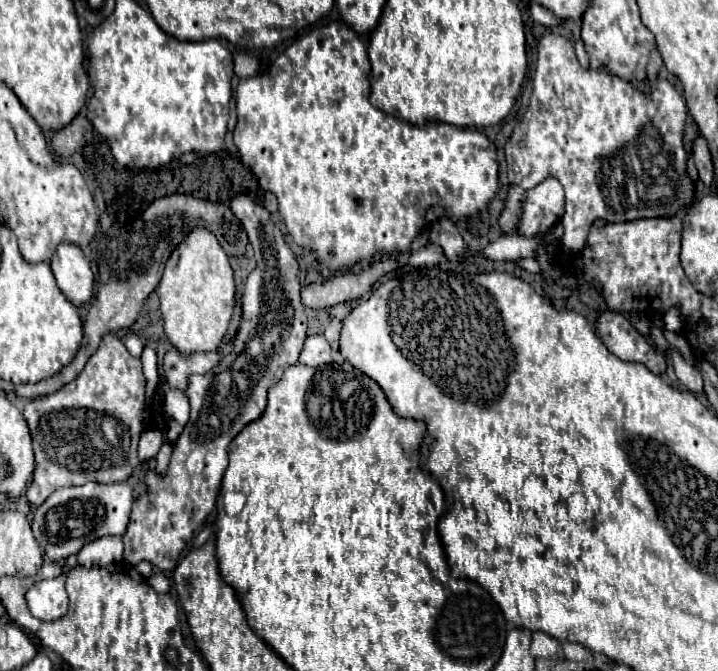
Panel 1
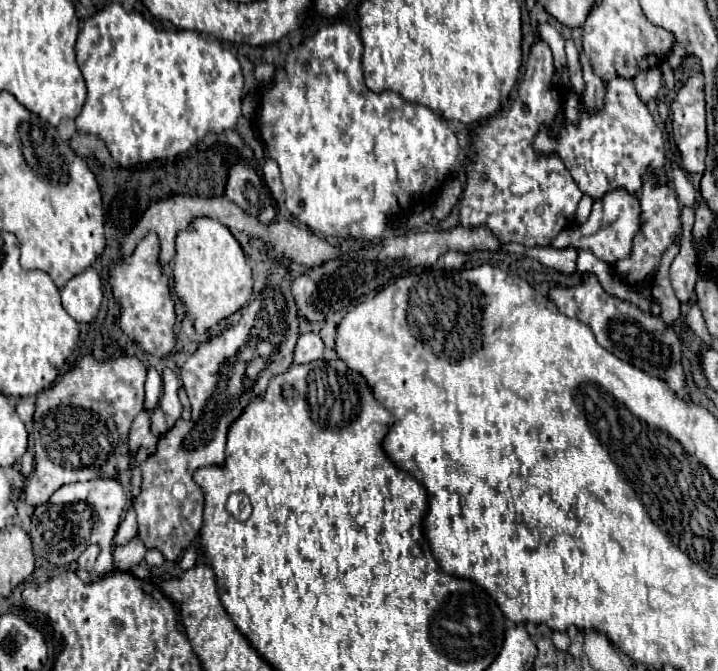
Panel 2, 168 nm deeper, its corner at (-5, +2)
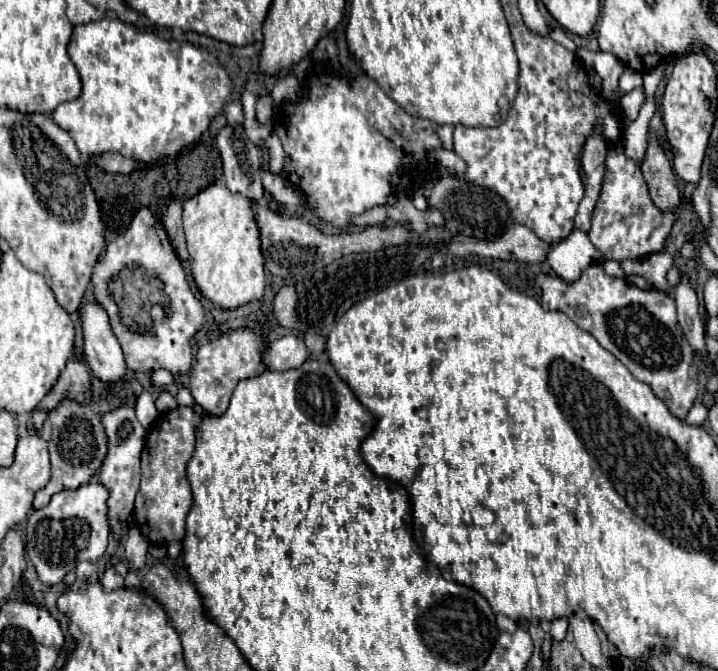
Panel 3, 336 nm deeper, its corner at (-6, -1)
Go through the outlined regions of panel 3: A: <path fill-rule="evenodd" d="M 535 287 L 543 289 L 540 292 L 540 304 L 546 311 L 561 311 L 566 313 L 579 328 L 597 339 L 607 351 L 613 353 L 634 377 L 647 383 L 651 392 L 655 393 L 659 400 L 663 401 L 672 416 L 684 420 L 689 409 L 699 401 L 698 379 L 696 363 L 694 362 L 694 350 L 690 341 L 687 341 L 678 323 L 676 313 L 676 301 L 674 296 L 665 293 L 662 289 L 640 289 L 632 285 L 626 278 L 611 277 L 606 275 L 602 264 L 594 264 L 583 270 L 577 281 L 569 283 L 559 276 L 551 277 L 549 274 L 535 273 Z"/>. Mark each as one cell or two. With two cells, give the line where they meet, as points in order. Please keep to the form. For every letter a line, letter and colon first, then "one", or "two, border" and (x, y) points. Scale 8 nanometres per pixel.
A: one

